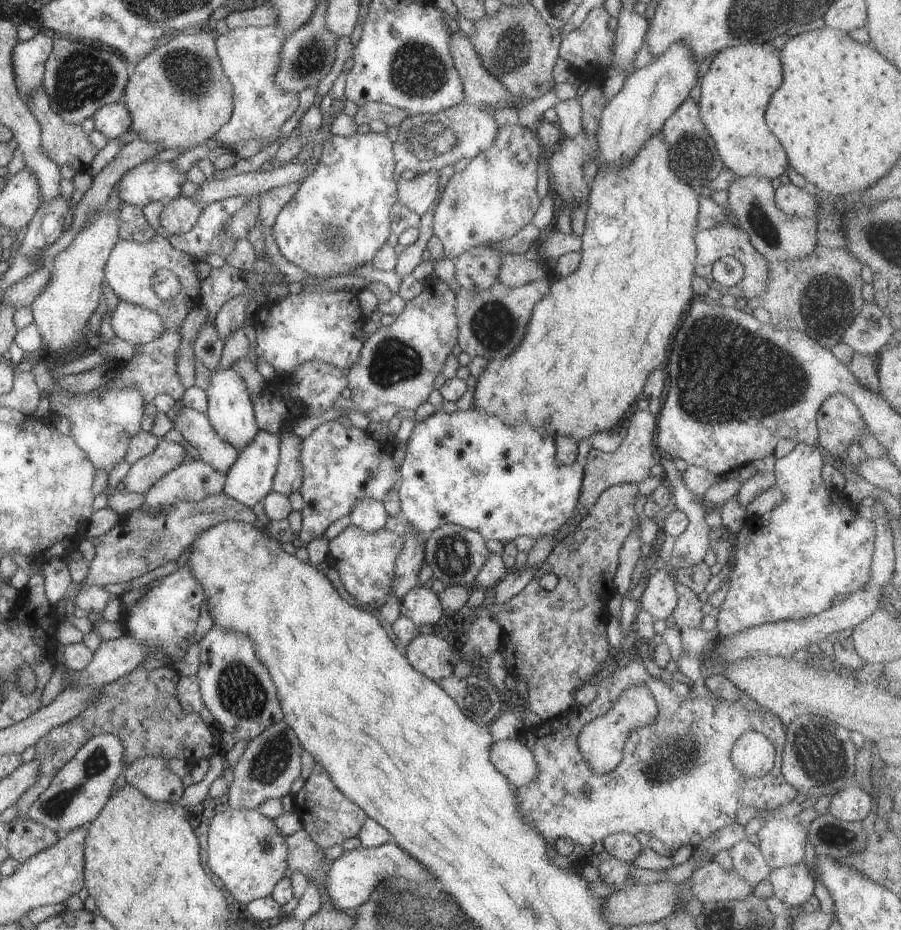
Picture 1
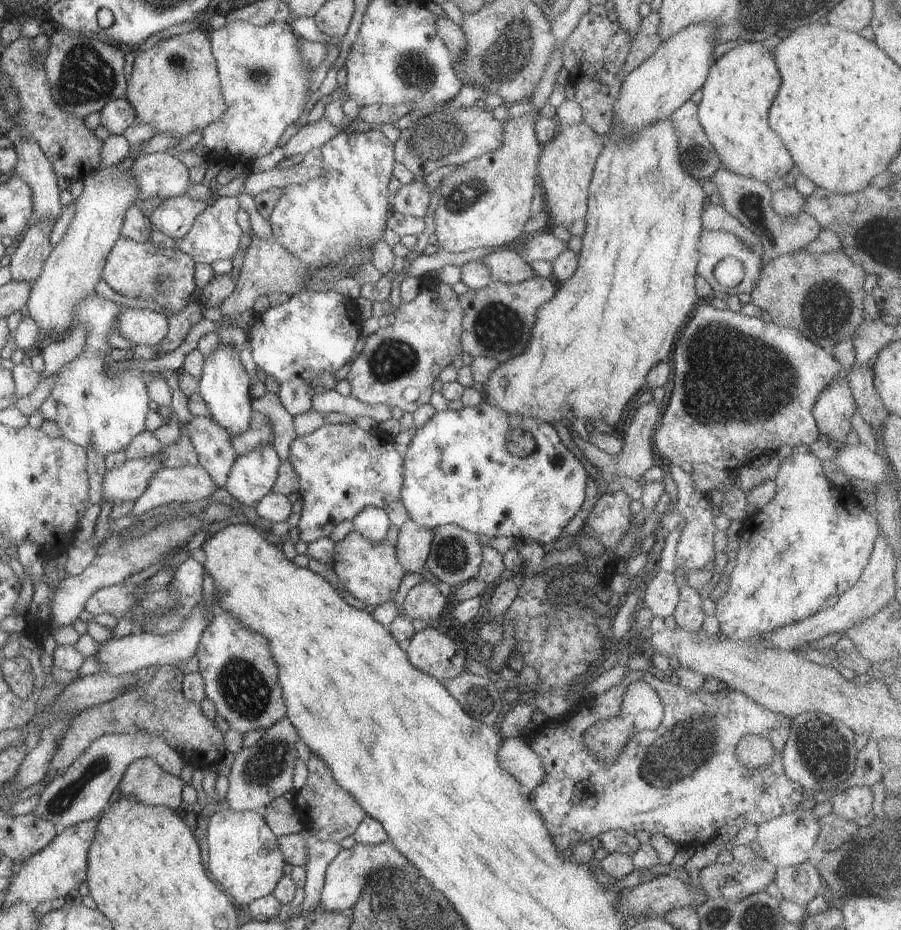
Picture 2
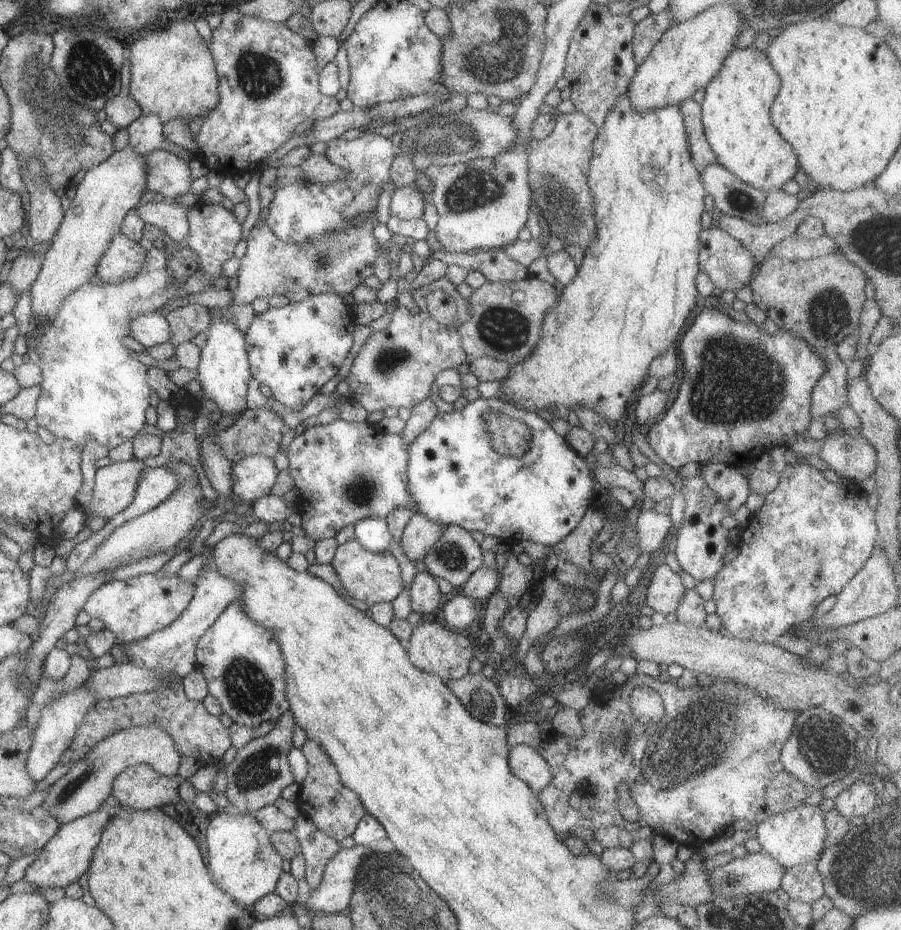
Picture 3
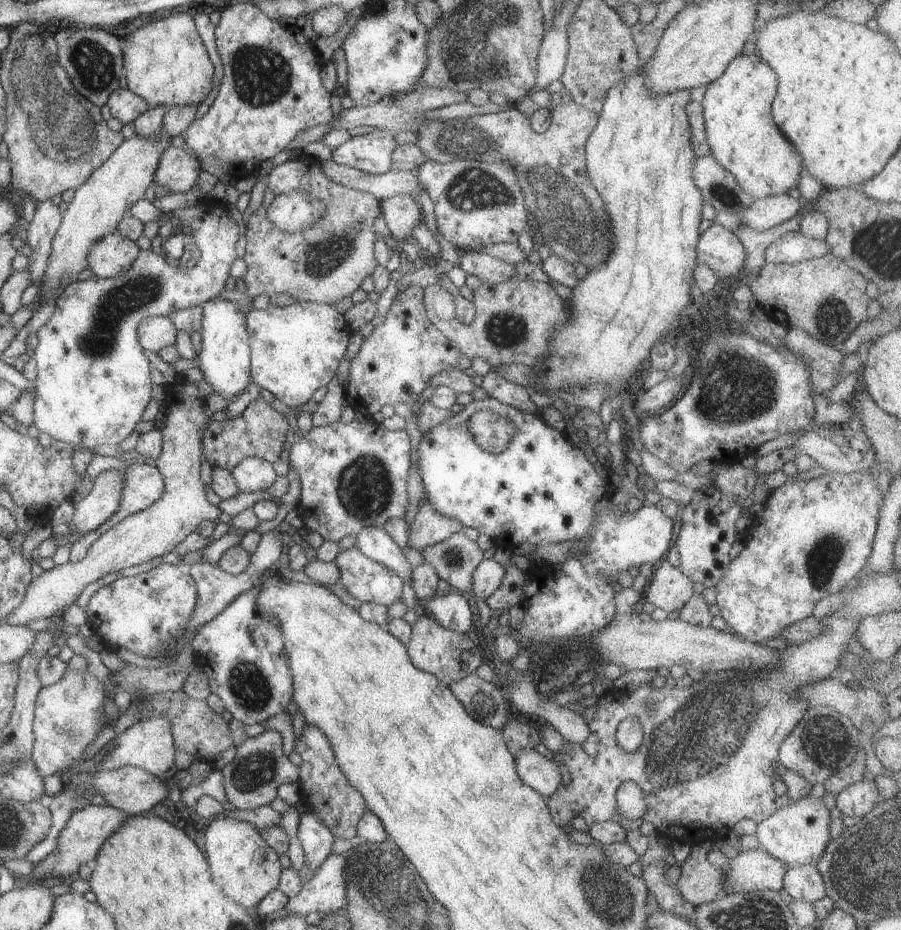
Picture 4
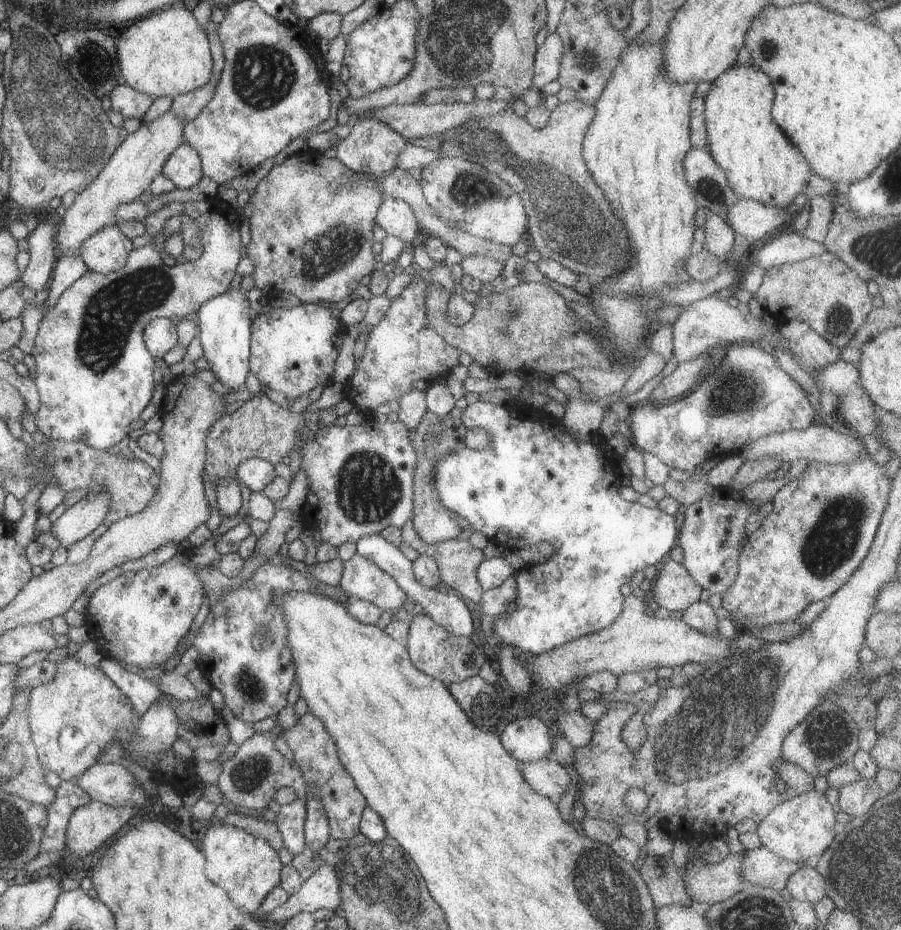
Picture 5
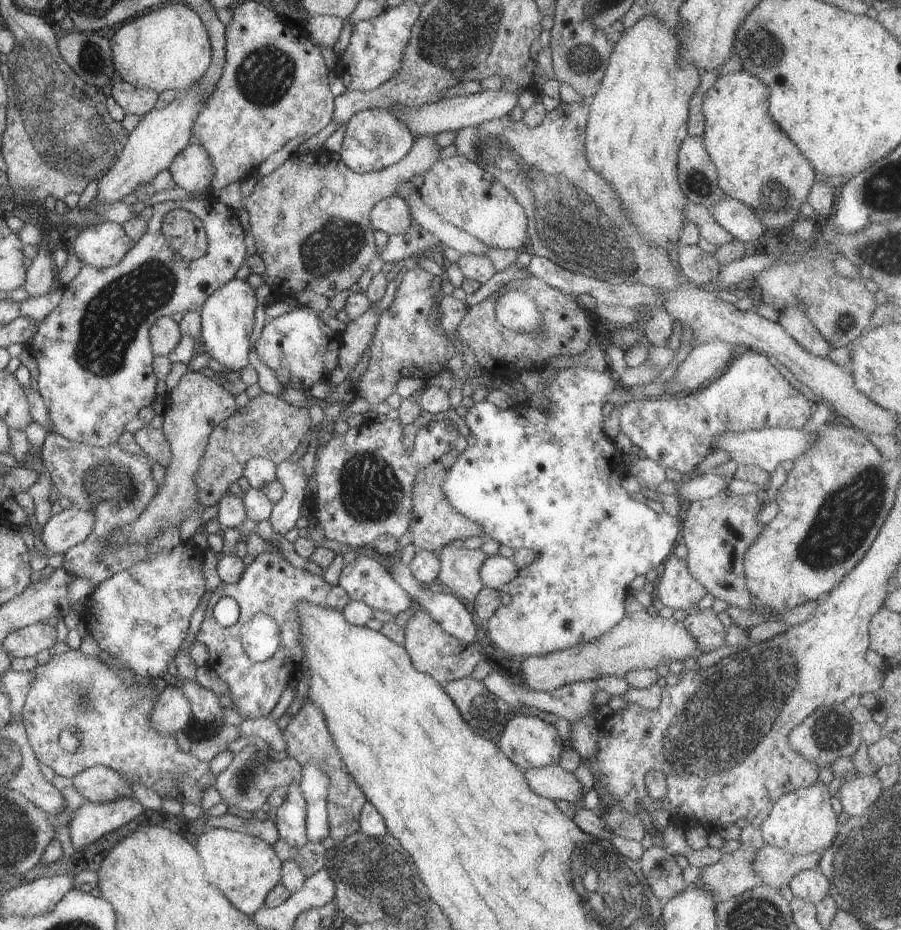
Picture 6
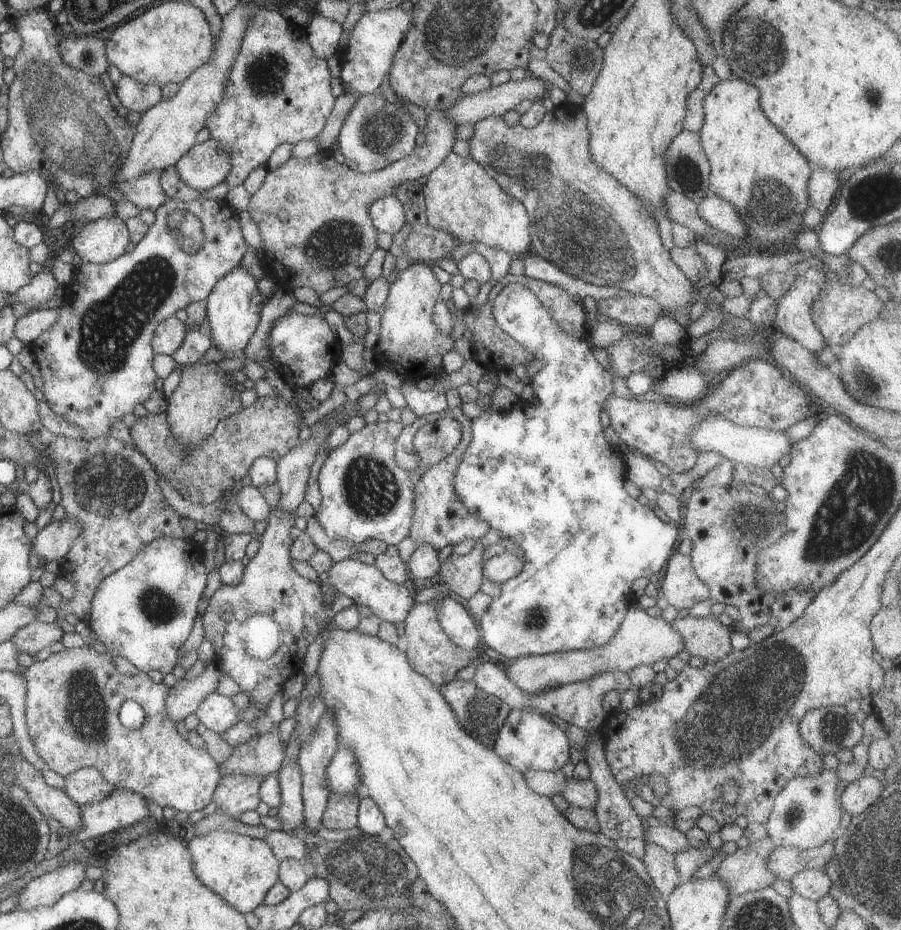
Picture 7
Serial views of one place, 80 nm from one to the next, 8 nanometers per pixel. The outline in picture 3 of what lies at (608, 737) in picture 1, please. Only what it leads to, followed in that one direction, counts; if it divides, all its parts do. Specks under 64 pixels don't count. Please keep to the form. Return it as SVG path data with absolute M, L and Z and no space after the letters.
M636 686L629 696L631 718L636 724L649 725L662 720L665 715L665 706L661 696L649 686Z

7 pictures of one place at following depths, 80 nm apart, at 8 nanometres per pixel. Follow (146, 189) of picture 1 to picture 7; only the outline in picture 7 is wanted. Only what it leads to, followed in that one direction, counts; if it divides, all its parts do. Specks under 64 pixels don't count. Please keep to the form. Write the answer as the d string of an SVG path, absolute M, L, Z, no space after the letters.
M208 139L189 148L176 161L176 172L187 187L206 192L229 175L229 156L219 146L214 139Z

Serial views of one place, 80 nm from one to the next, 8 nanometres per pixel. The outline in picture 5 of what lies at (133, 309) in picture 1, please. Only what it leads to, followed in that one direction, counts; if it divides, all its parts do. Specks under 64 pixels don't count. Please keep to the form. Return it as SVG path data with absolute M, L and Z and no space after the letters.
M156 317L143 328L143 340L146 342L148 352L157 359L177 343L177 326L166 317Z

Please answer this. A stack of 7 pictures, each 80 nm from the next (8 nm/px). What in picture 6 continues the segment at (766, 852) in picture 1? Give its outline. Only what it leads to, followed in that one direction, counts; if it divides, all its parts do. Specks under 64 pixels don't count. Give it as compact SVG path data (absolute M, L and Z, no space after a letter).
M820 782L784 793L759 827L765 846L782 849L794 855L809 855L830 847L840 829L838 815L832 809L830 798L828 784Z

